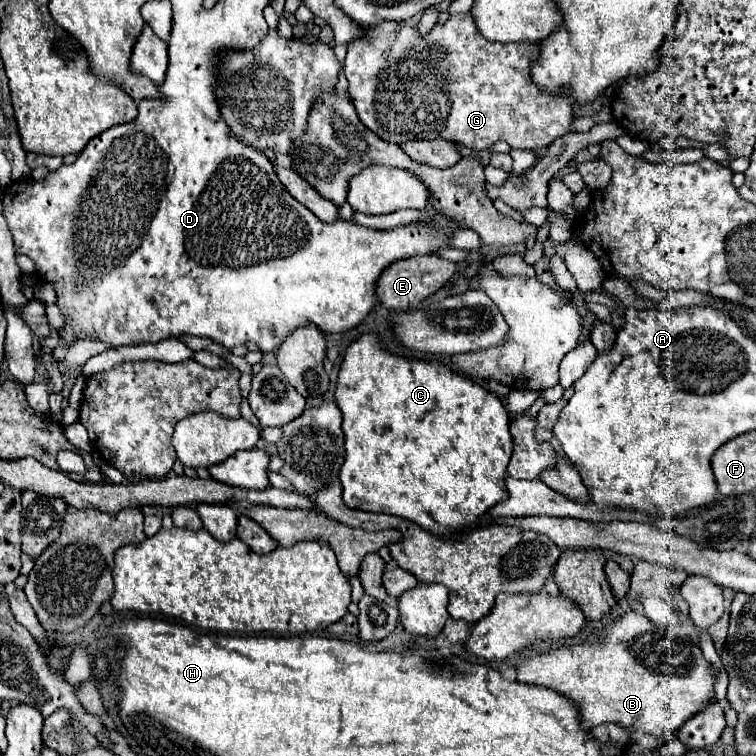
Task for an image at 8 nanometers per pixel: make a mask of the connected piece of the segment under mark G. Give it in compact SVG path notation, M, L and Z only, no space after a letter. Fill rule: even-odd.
M457 15L457 17L449 17L445 21L445 25L435 25L433 31L427 35L427 37L419 37L417 33L417 27L409 27L409 25L403 25L403 23L395 23L395 21L387 21L387 23L381 23L379 27L371 29L371 31L365 31L365 37L363 39L357 39L349 45L349 51L347 51L347 57L345 57L345 77L349 81L349 95L353 99L353 105L355 105L355 111L361 119L361 123L371 129L377 137L381 137L383 141L389 141L389 143L405 143L405 141L413 141L413 139L447 139L447 141L455 141L455 143L461 143L461 145L467 145L469 149L489 149L495 141L507 141L513 149L529 149L529 151L535 151L535 149L543 149L547 147L551 141L555 141L557 137L569 133L569 125L573 121L573 109L575 109L575 101L569 97L569 95L547 95L543 93L541 89L537 89L531 81L531 75L529 75L529 67L531 67L531 61L537 59L539 54L539 47L537 44L531 43L489 43L481 37L481 33L477 31L475 27L475 21L471 19L471 15Z

